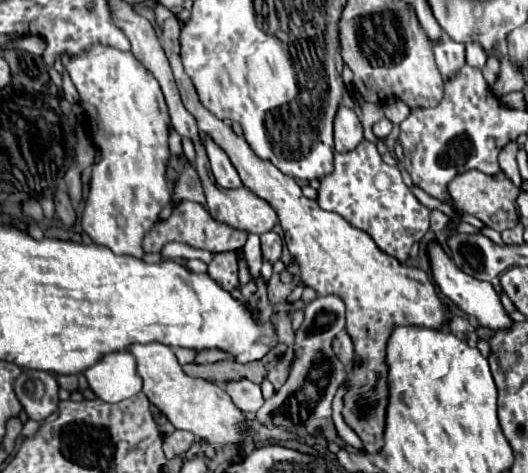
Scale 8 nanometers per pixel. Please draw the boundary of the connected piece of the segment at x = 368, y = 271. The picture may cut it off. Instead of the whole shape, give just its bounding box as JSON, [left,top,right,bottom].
[162,18,446,452]

